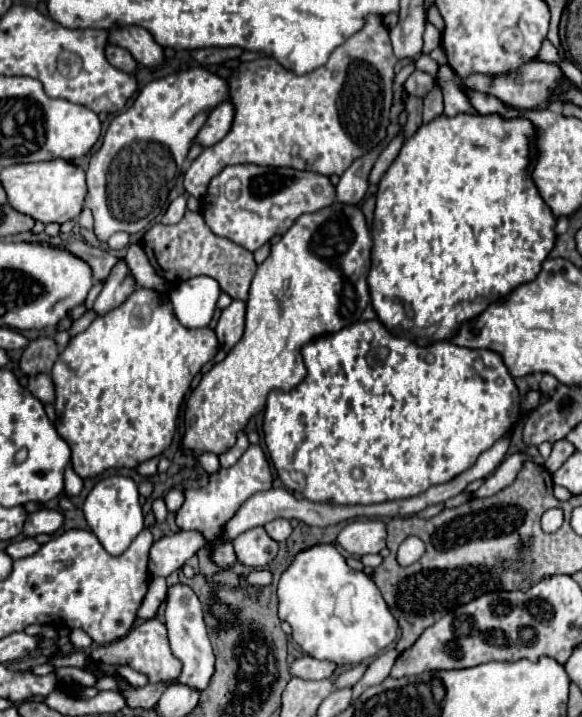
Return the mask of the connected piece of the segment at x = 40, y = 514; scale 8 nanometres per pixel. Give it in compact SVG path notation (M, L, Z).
M50 509L36 511L36 513L32 513L32 519L28 519L24 523L24 535L26 537L36 537L40 533L52 535L58 531L62 521L64 521L64 517L58 511L50 511Z

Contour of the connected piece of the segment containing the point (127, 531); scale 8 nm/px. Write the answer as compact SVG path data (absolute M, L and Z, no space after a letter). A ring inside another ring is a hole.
M108 477L96 483L90 495L86 497L84 515L94 535L100 539L104 549L114 557L122 555L136 539L136 535L144 529L144 515L138 503L138 487L130 477Z

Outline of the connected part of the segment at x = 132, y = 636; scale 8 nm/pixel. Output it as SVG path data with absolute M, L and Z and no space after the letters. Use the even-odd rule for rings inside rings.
M148 619L140 625L136 625L124 639L118 639L116 643L110 643L104 647L96 647L90 655L92 655L92 659L102 661L102 663L130 665L132 669L144 673L150 683L170 683L170 681L176 681L182 673L182 663L170 651L166 627L158 619Z

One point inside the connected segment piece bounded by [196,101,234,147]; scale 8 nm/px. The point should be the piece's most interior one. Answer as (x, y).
(220, 120)

